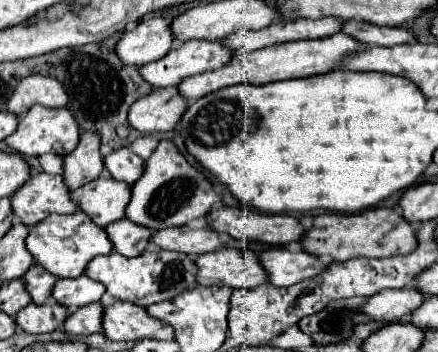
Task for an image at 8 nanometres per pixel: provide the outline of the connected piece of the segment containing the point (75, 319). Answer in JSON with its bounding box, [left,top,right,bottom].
[64,301,104,335]

